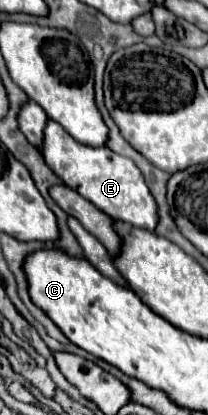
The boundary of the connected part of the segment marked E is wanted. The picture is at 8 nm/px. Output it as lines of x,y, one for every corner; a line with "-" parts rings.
47,121
43,131
41,155
51,171
71,189
75,189
81,197
91,201
97,209
107,213
113,219
131,223
141,229
153,231
157,225
157,205
143,181
143,175
135,167
135,163
127,157
113,153
107,147
89,147
77,143
61,125
55,121

